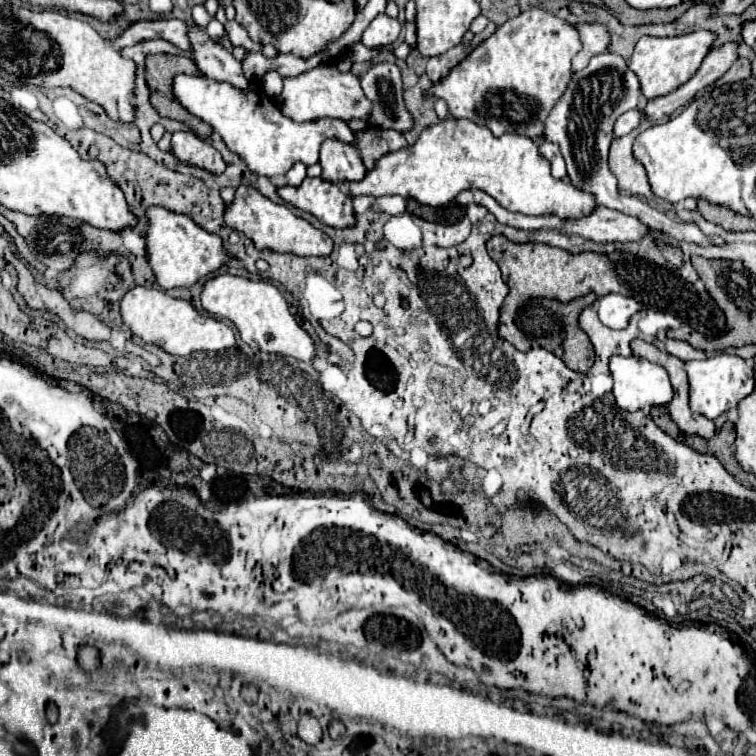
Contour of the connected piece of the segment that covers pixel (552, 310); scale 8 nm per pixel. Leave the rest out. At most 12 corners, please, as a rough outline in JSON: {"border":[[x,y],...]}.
{"border":[[595,294],[569,304],[533,298],[517,326],[575,372],[595,352],[579,314]]}

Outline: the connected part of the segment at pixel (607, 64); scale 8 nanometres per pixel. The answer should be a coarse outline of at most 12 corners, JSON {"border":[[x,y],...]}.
{"border":[[615,52],[571,76],[545,118],[569,180],[599,206],[699,246],[725,246],[635,196],[607,166],[639,80]]}

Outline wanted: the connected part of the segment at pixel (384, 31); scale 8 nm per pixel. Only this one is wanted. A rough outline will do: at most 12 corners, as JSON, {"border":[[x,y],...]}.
{"border":[[379,14],[363,32],[367,48],[387,46],[399,38],[401,24]]}

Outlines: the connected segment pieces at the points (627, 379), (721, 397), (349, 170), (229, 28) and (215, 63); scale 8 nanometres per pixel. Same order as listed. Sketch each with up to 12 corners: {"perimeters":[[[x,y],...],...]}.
{"perimeters":[[[613,356],[613,394],[627,412],[667,406],[665,368]],[[739,356],[685,362],[691,410],[715,420],[755,388]],[[335,138],[321,146],[321,180],[363,180],[357,148]],[[218,8],[215,18],[223,24],[233,47],[260,51],[262,44],[251,40],[235,20],[227,20]],[[191,26],[193,60],[205,76],[249,88],[241,62]]]}

